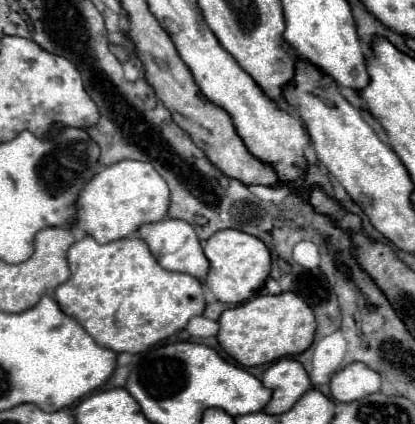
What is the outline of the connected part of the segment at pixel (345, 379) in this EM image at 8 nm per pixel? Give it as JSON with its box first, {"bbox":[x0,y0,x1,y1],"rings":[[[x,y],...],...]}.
{"bbox":[329,363,381,401],"rings":[[[351,363],[333,375],[329,387],[337,401],[357,401],[379,391],[381,375],[365,363]]]}

